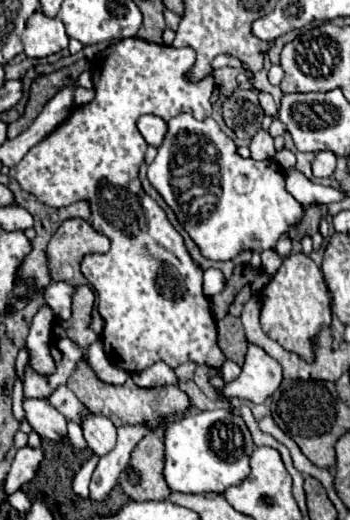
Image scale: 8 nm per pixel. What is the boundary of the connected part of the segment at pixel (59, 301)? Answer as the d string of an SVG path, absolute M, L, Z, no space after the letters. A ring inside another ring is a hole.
M49 283L47 287L41 287L37 291L45 305L51 307L53 315L57 319L69 319L71 317L71 311L73 311L73 305L71 305L71 299L73 299L73 293L75 293L75 287L69 285L69 283Z

